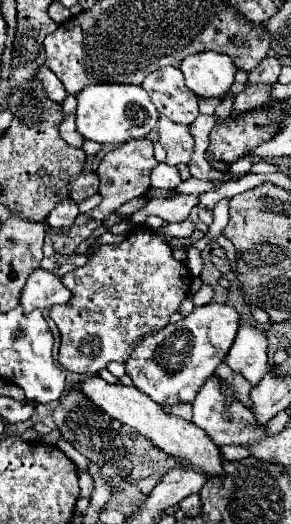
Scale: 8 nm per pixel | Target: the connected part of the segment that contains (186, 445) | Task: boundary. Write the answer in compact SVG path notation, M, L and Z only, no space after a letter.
M100 377L86 379L82 385L82 391L90 401L94 401L100 409L104 409L112 419L118 419L124 425L134 427L144 437L148 437L154 445L158 445L164 453L178 457L178 461L190 461L196 469L202 469L208 473L208 477L222 473L220 463L220 449L214 445L214 441L206 435L204 429L198 429L198 425L184 421L172 413L166 413L166 409L158 403L154 403L150 397L146 397L136 387L124 387L120 383L106 383Z

